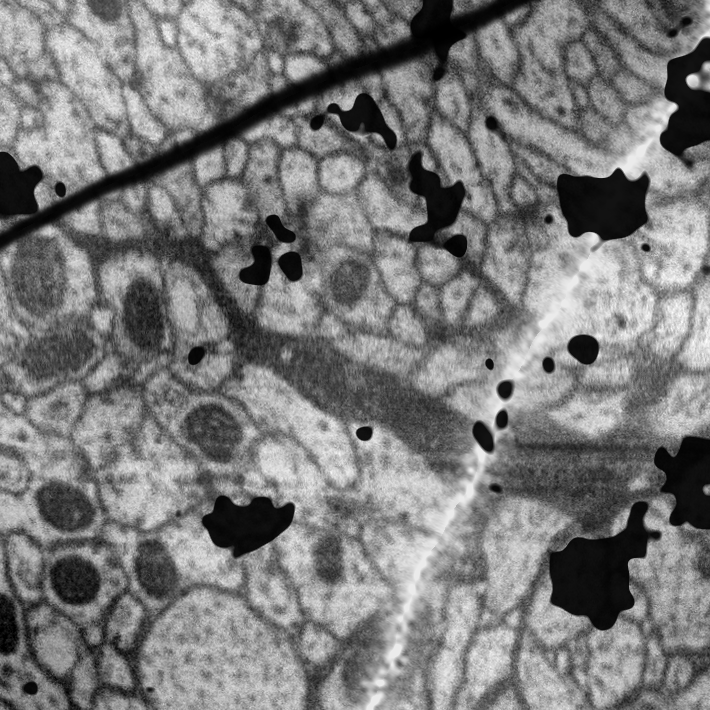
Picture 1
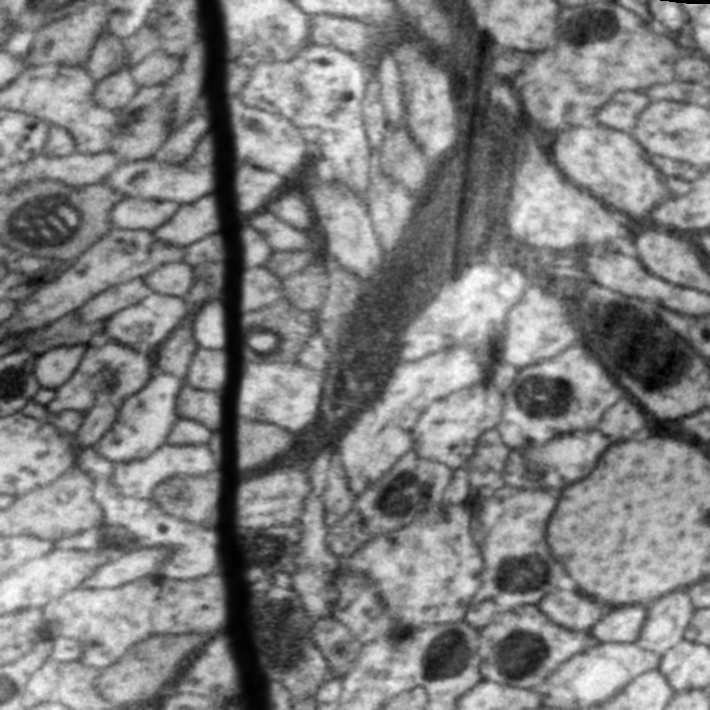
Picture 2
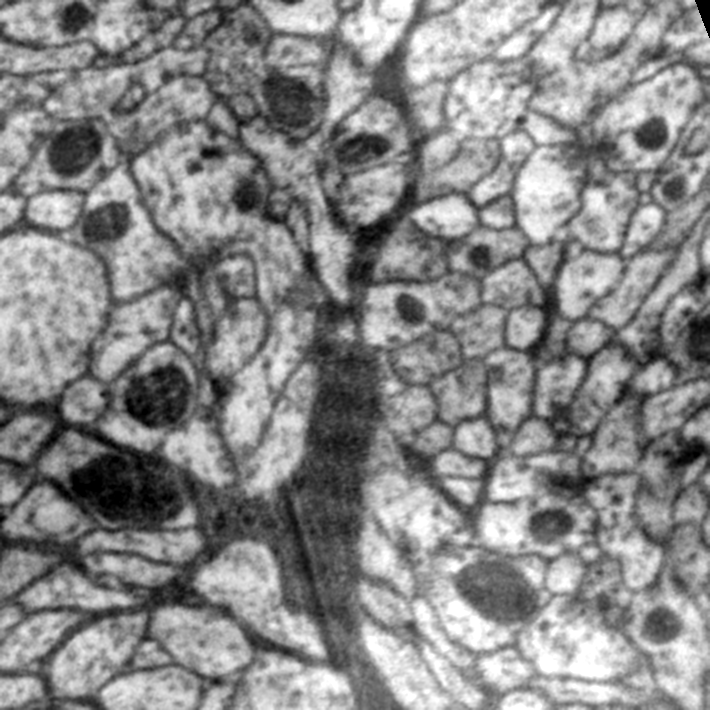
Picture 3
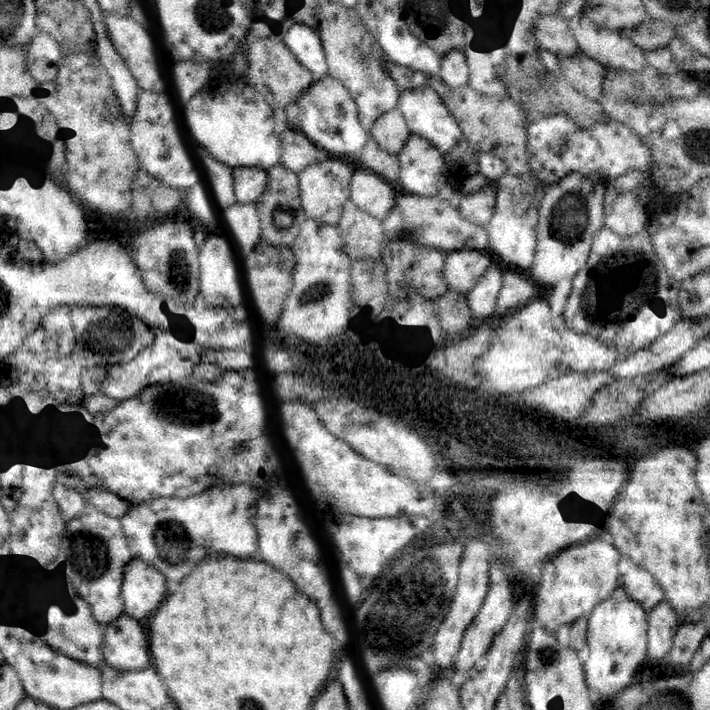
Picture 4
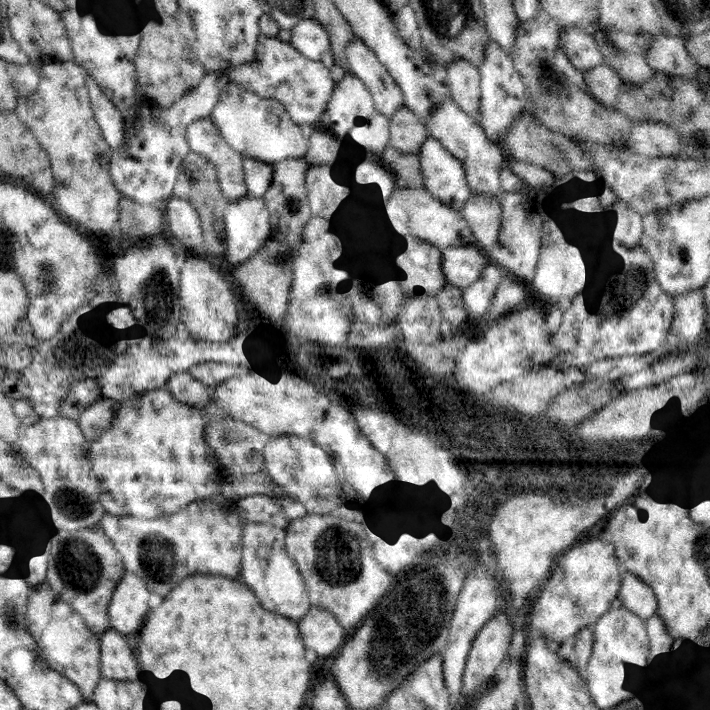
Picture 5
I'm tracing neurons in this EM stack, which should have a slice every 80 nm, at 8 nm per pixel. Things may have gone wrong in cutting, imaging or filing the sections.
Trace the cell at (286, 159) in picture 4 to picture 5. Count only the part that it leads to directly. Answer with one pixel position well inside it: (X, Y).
(324, 149)

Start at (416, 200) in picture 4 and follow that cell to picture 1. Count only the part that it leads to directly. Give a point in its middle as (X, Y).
(384, 211)

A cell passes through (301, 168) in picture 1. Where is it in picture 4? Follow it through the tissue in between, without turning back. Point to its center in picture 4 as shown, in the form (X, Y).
(325, 186)

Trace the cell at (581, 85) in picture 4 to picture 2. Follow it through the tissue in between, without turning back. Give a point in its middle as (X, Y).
(157, 70)

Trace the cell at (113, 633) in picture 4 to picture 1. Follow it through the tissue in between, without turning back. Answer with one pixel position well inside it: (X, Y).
(116, 671)

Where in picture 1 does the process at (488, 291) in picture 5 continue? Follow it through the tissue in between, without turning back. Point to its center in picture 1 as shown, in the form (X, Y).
(454, 297)

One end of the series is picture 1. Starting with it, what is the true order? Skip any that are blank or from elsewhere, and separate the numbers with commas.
1, 2, 5, 3, 4

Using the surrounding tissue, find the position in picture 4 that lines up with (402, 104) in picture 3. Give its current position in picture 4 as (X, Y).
(144, 230)

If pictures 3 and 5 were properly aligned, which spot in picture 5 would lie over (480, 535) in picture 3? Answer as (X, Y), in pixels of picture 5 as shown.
(564, 289)

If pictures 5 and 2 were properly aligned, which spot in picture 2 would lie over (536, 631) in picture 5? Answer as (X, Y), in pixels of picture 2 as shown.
(643, 207)

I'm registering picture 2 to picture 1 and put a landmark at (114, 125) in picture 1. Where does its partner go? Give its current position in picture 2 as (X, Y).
(90, 567)

